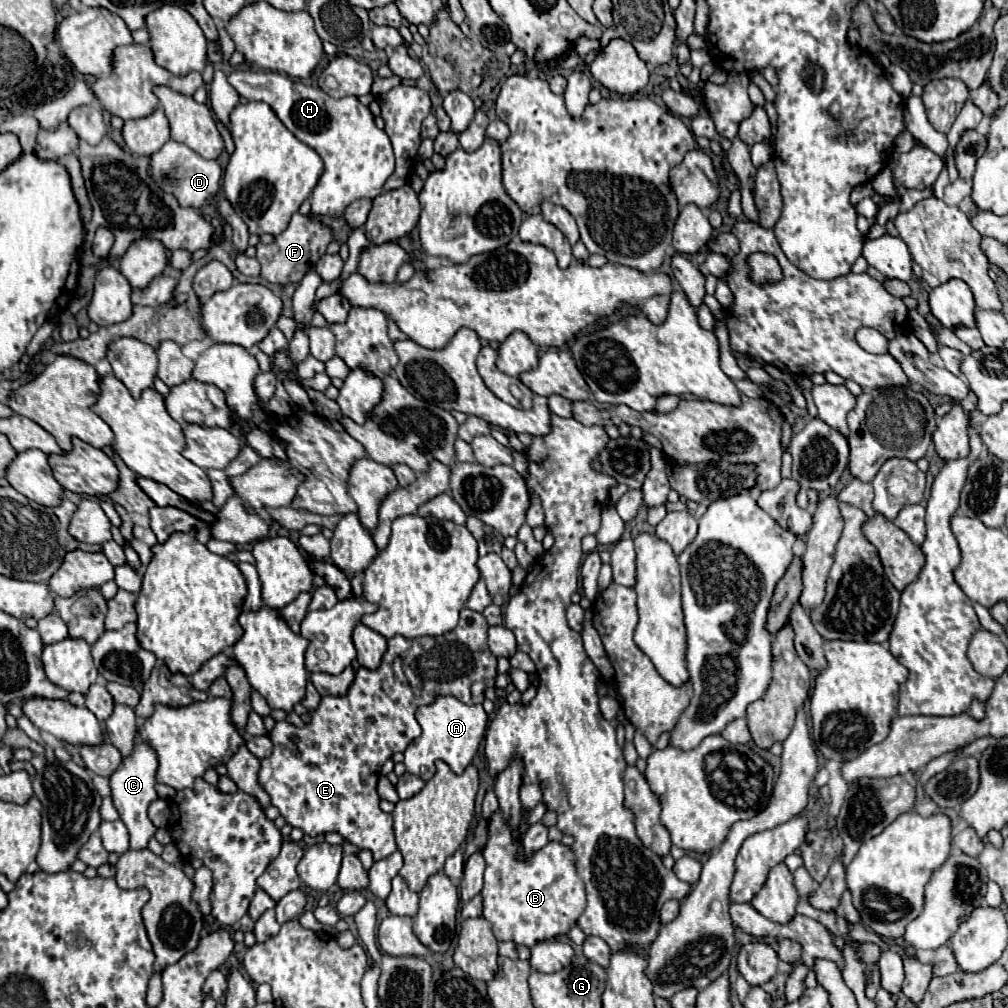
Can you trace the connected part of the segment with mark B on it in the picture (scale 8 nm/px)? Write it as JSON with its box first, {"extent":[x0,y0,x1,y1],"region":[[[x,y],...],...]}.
{"extent":[482,809,586,947],"region":[[[496,809],[488,819],[488,841],[482,849],[486,859],[482,915],[494,925],[494,935],[498,941],[514,941],[532,947],[538,941],[566,935],[584,913],[586,895],[572,847],[550,841],[532,855],[524,853],[520,841],[530,827],[528,815],[530,811],[522,809],[522,821],[518,827],[520,837],[514,837],[514,829],[506,821],[502,809]]]}

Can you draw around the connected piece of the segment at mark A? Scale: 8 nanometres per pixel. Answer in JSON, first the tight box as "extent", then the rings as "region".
{"extent":[404,697,488,781],"region":[[[436,697],[434,703],[416,709],[416,721],[422,727],[422,735],[414,739],[404,751],[404,765],[406,771],[414,773],[416,777],[428,781],[434,775],[434,761],[442,759],[450,765],[454,773],[462,773],[464,767],[476,755],[484,731],[488,725],[488,715],[484,713],[482,705],[464,705],[456,697]]]}

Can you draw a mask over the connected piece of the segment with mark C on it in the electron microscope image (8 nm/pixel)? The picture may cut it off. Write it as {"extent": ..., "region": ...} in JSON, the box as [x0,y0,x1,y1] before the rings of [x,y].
{"extent":[110,741,158,851],"region":[[[136,741],[132,755],[128,759],[124,759],[122,765],[120,765],[120,769],[110,777],[112,801],[114,801],[114,807],[120,813],[120,819],[124,821],[124,825],[130,831],[130,849],[132,851],[146,849],[148,847],[148,841],[156,833],[156,827],[148,819],[148,805],[158,797],[156,795],[156,789],[154,789],[154,783],[156,783],[156,767],[158,767],[156,753],[146,743]]]}

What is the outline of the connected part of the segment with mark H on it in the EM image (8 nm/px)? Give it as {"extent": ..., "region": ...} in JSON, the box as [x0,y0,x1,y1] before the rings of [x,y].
{"extent":[228,69,394,217],"region":[[[238,69],[228,75],[228,83],[238,91],[238,95],[246,97],[248,101],[264,101],[272,107],[276,117],[286,125],[286,129],[296,135],[302,143],[312,147],[324,161],[324,171],[312,189],[310,203],[312,203],[312,213],[314,215],[332,215],[332,217],[342,217],[344,207],[356,199],[362,197],[376,197],[382,193],[382,185],[386,179],[394,173],[394,153],[392,153],[392,143],[390,137],[386,135],[384,129],[378,129],[374,123],[374,117],[368,107],[364,107],[356,97],[340,97],[334,99],[328,93],[324,93],[320,87],[304,85],[300,81],[294,81],[288,75],[282,73],[270,73],[270,71],[248,71],[248,69]]]}

